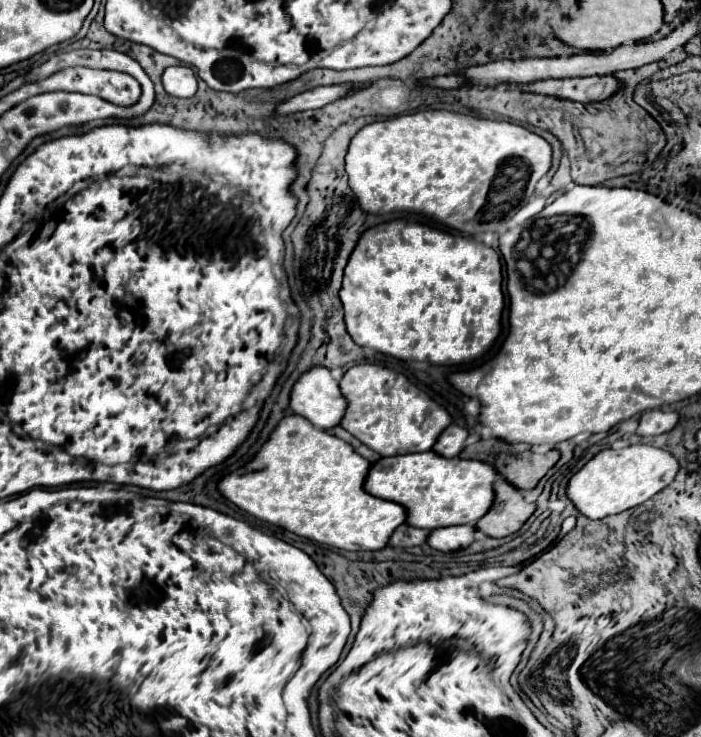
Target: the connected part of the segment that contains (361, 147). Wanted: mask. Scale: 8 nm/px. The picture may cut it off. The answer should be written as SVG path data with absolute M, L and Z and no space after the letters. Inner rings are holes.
M428 109L362 127L350 141L346 173L350 177L352 191L366 213L418 213L460 233L480 235L484 231L492 231L492 225L500 225L500 221L512 217L526 205L538 179L550 169L550 155L550 143L522 125L444 109ZM488 197L492 197L492 209L484 209L484 205L488 205Z

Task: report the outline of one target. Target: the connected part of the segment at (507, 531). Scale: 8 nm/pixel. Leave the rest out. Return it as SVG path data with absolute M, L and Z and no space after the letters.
M502 477L494 481L494 495L492 507L484 517L478 519L476 529L488 537L508 537L516 533L534 513L534 503L528 503L520 491Z

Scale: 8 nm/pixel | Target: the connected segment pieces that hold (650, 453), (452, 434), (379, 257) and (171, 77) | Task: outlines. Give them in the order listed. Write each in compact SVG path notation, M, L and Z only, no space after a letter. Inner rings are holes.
M630 445L624 449L604 449L594 455L576 475L570 477L566 495L588 519L604 519L636 507L668 487L678 473L678 461L664 449L652 445Z
M448 425L436 439L432 451L442 455L442 457L456 457L462 447L464 447L464 441L468 437L468 431L458 427L458 425Z
M394 219L394 221L386 221L380 223L376 227L366 229L358 243L356 249L350 253L348 265L344 269L344 281L340 287L339 297L342 297L342 305L344 305L344 321L346 321L346 331L350 333L350 337L354 339L354 343L358 343L360 347L370 347L374 351L386 353L390 357L396 359L414 359L414 361L428 361L434 365L462 365L462 363L470 363L474 359L478 359L480 355L484 355L494 339L500 333L500 315L502 315L502 307L504 307L504 297L502 297L502 287L500 287L500 261L498 255L492 247L474 241L470 237L462 237L462 235L454 235L436 227L430 227L426 223L414 221L414 219Z
M184 65L168 67L162 75L162 83L164 83L166 93L172 97L192 97L198 87L194 71Z

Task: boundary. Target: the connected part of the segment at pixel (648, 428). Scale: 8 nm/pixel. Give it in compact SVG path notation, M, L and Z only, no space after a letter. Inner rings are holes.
M652 409L652 411L644 411L644 413L642 413L640 425L638 425L636 433L638 433L640 437L660 435L660 433L666 433L666 431L674 429L676 423L678 423L678 413L676 413L676 411Z

